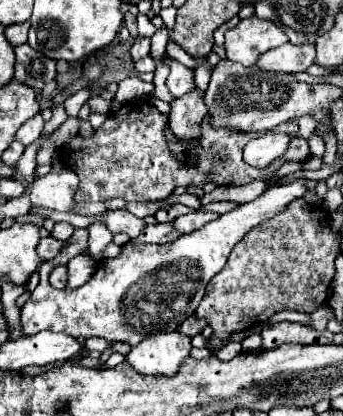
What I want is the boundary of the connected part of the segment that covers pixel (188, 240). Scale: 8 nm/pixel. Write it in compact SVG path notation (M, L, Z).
M297 179L297 181L289 183L289 185L269 185L267 191L261 197L257 197L255 201L239 205L237 209L221 215L217 221L211 221L205 227L201 227L201 229L197 229L197 231L193 231L189 235L183 235L177 241L167 243L167 245L137 247L137 243L131 241L131 243L121 247L121 253L117 257L103 259L97 265L97 271L93 273L93 277L83 287L79 287L75 291L71 291L71 289L55 289L55 287L49 285L48 272L51 272L57 264L66 265L71 257L80 254L85 249L85 244L88 244L87 228L76 228L73 235L66 241L61 253L54 259L44 261L39 268L39 285L31 293L31 299L21 309L23 333L25 335L35 335L37 331L49 329L49 331L55 331L55 333L71 335L75 339L77 337L85 337L85 339L103 337L103 339L107 339L111 343L125 341L129 345L137 345L139 341L143 341L145 337L149 337L149 335L153 335L157 331L171 331L171 329L179 327L189 315L195 313L197 305L201 303L201 299L203 299L203 295L207 291L207 285L209 285L211 277L217 275L223 269L233 245L249 229L253 229L259 223L271 219L273 215L277 215L277 211L283 211L293 199L303 197L303 193L307 189L305 185L307 185L305 179Z

